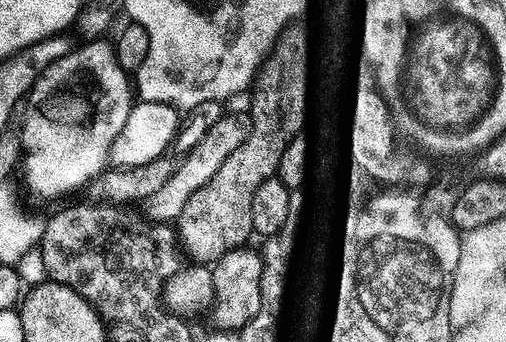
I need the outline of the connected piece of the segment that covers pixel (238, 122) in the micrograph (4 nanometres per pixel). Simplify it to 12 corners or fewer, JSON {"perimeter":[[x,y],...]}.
{"perimeter":[[247,113],[215,119],[147,199],[153,219],[179,219],[190,196],[245,142]]}

